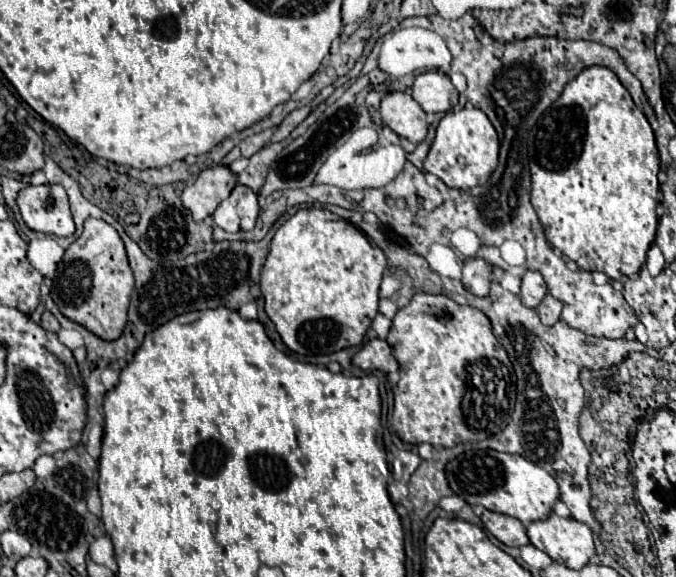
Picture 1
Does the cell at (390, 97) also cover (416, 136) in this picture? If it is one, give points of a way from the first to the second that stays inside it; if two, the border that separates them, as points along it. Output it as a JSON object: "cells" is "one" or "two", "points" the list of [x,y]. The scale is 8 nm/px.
{"cells":"one","points":[[404,118]]}

